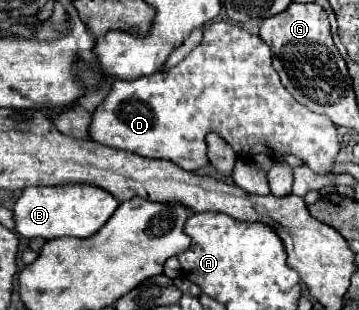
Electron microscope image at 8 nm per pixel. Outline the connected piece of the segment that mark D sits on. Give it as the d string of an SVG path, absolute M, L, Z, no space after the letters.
M231 20L211 22L203 30L201 44L175 68L133 82L115 82L109 96L95 108L91 122L95 142L145 158L171 160L191 172L207 166L205 136L209 132L217 132L239 158L265 154L271 160L267 180L273 196L291 194L293 168L285 156L294 155L313 172L327 174L341 150L337 126L299 104L271 66L269 46Z

